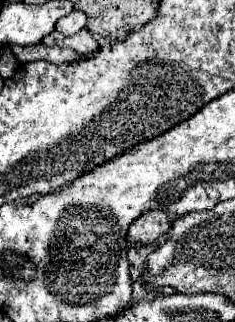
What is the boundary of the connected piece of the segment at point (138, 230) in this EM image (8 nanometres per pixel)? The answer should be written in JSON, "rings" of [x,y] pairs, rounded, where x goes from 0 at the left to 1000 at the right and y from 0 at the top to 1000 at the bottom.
{"rings":[[[630,655],[604,674],[587,674],[553,699],[553,742],[596,761],[655,761],[672,742],[723,711],[715,668],[698,655]]]}

